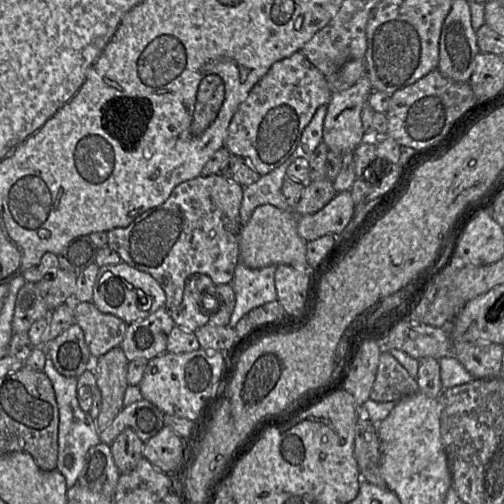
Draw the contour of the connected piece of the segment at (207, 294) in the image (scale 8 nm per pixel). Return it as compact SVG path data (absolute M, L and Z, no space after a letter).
M195 273L185 281L183 299L179 306L170 311L176 326L195 332L205 326L220 304L217 301L216 285L205 274Z

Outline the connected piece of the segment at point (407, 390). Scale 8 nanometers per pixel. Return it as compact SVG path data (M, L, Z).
M383 351L375 381L370 391L370 399L376 402L399 401L419 391L418 384L408 371L390 354Z

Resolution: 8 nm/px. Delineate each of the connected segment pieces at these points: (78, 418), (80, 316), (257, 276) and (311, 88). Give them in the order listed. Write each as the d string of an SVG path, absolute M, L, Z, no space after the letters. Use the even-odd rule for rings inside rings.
M47 357L43 372L52 382L59 409L58 460L56 469L65 477L66 485L69 489L78 484L78 478L83 469L85 457L89 449L101 442L99 431L96 426L96 420L83 411L78 403L77 378L66 377L60 374L49 357ZM68 455L72 455L74 458L73 464L70 467L67 467L64 463L65 457Z
M92 301L73 303L73 309L75 323L81 327L93 358L120 347L127 323L116 316L100 312Z
M238 262L231 285L235 292L235 307L229 326L235 328L237 322L254 308L277 300L275 288L275 265L251 269Z
M295 52L275 62L251 89L230 122L224 147L246 159L260 176L266 175L293 154L316 110L328 104L331 94L325 76L302 52Z

